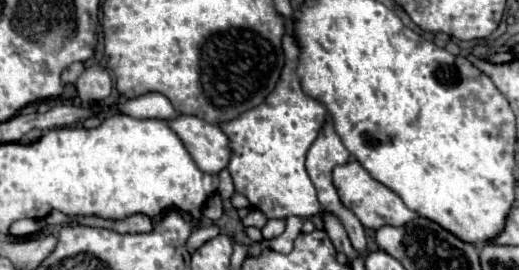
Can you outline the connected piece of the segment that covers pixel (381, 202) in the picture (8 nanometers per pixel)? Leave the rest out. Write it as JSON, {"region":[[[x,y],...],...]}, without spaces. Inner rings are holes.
{"region":[[[347,162],[347,164],[341,164],[341,166],[333,168],[333,186],[337,188],[337,194],[339,194],[341,202],[343,202],[343,206],[349,208],[365,228],[377,230],[377,228],[381,228],[385,224],[403,226],[403,224],[411,222],[417,216],[413,210],[409,210],[403,204],[403,200],[395,192],[391,192],[381,182],[373,180],[369,176],[369,172],[359,162]]]}

